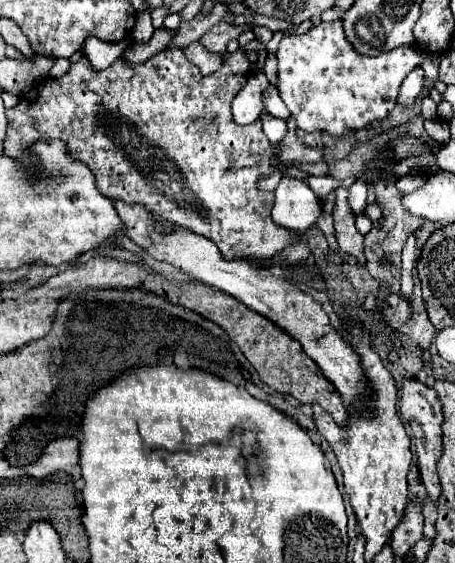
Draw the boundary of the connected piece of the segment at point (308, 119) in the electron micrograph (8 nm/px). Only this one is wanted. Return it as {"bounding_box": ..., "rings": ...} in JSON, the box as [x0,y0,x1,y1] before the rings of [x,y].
{"bounding_box":[277,20,427,136],"rings":[[[341,20],[335,22],[321,22],[317,26],[311,26],[305,34],[289,34],[281,40],[279,50],[277,50],[277,60],[279,60],[279,96],[283,98],[285,106],[291,110],[291,116],[297,120],[297,126],[313,132],[313,130],[323,130],[335,136],[341,136],[345,130],[357,130],[373,124],[375,120],[385,118],[397,102],[401,82],[405,76],[419,66],[427,56],[423,50],[415,50],[415,46],[399,46],[387,54],[379,54],[375,58],[367,58],[347,42],[347,36],[343,34],[343,24]]]}

